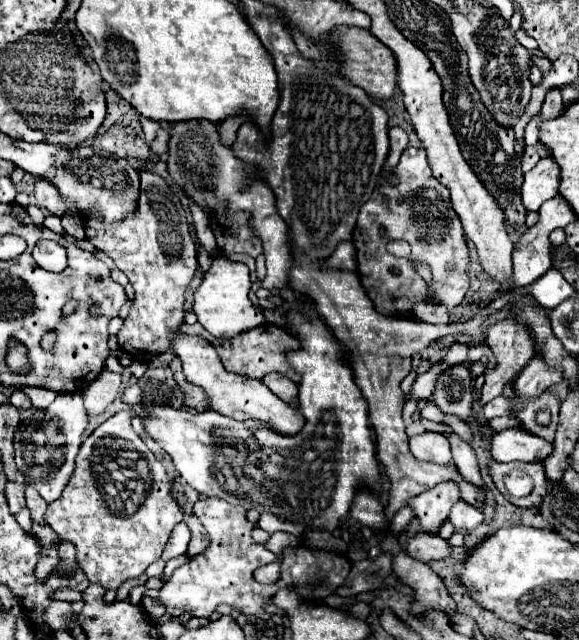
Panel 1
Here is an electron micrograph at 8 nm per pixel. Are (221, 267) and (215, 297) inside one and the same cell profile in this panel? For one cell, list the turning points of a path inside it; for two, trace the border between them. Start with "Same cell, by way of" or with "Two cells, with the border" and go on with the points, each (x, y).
Same cell, by way of (221, 282)

